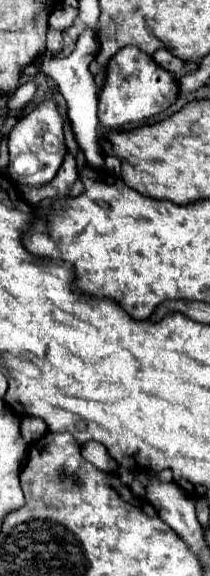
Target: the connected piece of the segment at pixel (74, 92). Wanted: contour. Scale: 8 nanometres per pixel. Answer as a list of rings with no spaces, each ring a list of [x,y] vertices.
[[[86,30],[84,34],[80,34],[78,42],[76,42],[76,48],[70,56],[66,58],[60,58],[60,56],[48,56],[48,54],[42,54],[34,60],[34,66],[40,74],[44,76],[52,76],[52,80],[60,86],[60,92],[66,96],[68,104],[70,104],[70,126],[72,126],[72,132],[76,136],[76,142],[78,146],[82,148],[88,164],[92,168],[104,168],[106,162],[104,162],[104,156],[100,152],[100,146],[98,146],[98,86],[96,86],[96,80],[92,76],[92,72],[88,70],[88,64],[96,58],[100,50],[100,42],[98,42],[98,36],[94,30]]]

